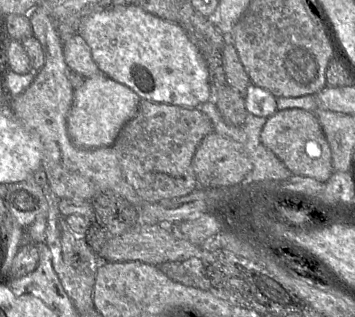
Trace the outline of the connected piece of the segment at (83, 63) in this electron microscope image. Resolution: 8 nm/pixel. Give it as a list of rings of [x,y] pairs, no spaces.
[[[75,34],[63,42],[63,53],[68,68],[83,77],[102,73],[92,58],[89,45],[80,34]]]

